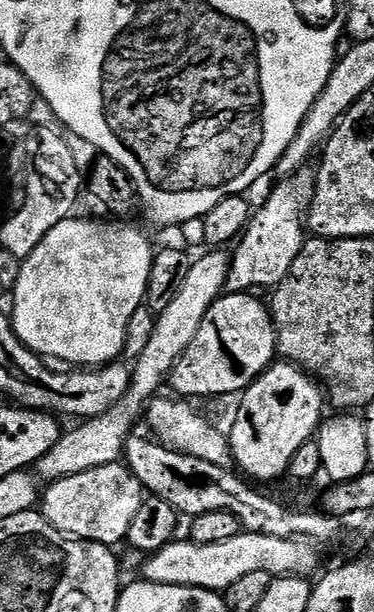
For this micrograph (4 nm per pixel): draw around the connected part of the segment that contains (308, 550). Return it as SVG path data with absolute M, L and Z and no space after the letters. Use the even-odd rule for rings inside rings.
M245 532L232 536L232 540L203 546L189 540L175 540L143 561L146 563L142 566L141 577L165 586L195 586L201 590L224 592L236 584L240 576L252 572L268 572L271 576L310 576L318 566L318 550L319 547L309 540L276 540L276 536L256 536Z

